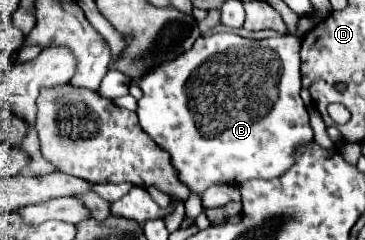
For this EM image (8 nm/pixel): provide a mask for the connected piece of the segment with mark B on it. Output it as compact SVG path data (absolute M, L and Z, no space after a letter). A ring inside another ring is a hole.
M220 32L212 36L200 36L190 50L184 54L176 56L174 60L162 62L158 68L152 68L142 76L142 80L136 82L138 88L142 90L142 98L138 100L138 120L142 130L166 152L172 156L174 168L180 172L180 180L188 184L192 192L204 192L208 186L224 182L224 184L240 184L250 178L278 178L282 176L292 164L294 164L294 148L298 144L310 142L314 138L314 132L308 122L308 112L304 108L304 102L300 98L300 40L296 36L276 36L276 38L266 38L266 40L248 40L230 32Z

